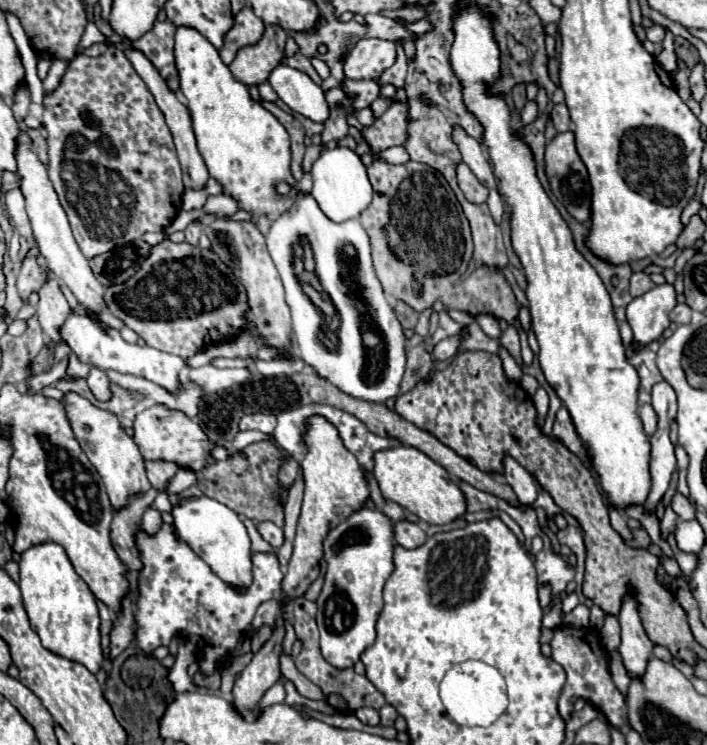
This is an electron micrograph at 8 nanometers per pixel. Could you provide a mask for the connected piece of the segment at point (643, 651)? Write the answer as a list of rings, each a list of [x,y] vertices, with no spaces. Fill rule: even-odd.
[[[624,601],[624,609],[620,609],[618,615],[620,627],[622,627],[622,643],[618,647],[618,653],[622,657],[622,663],[628,671],[628,677],[642,677],[644,669],[652,657],[652,641],[648,641],[648,635],[644,633],[644,627],[640,625],[640,617],[636,613],[636,605],[632,601]]]

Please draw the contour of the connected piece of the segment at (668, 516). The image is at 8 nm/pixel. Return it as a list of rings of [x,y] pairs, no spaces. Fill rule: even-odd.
[[[666,505],[666,511],[664,511],[662,519],[660,519],[660,529],[662,529],[662,537],[664,537],[664,539],[668,537],[670,531],[674,531],[674,527],[676,527],[678,521],[680,521],[680,517],[674,513],[672,505]]]

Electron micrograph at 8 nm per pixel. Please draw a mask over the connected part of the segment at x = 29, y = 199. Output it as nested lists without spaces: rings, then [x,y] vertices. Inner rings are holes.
[[[22,127],[20,135],[18,135],[18,151],[16,151],[16,161],[18,161],[18,177],[20,177],[20,189],[24,193],[26,199],[26,211],[32,223],[32,231],[34,231],[34,239],[40,247],[40,253],[44,255],[50,271],[76,295],[78,303],[86,307],[88,315],[92,319],[98,317],[100,311],[106,309],[106,301],[104,301],[104,289],[102,285],[96,281],[96,277],[92,275],[92,269],[88,265],[88,259],[80,253],[66,213],[56,197],[56,191],[52,189],[52,183],[48,181],[48,173],[46,167],[42,165],[42,161],[36,157],[34,149],[32,149],[32,139],[28,137],[26,129]]]

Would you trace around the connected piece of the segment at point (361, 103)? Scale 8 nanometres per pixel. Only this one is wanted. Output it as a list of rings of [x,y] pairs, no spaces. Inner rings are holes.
[[[346,79],[344,91],[354,99],[354,109],[360,111],[360,109],[368,107],[380,95],[380,85],[376,81],[368,81],[368,79],[360,79],[360,81]]]

